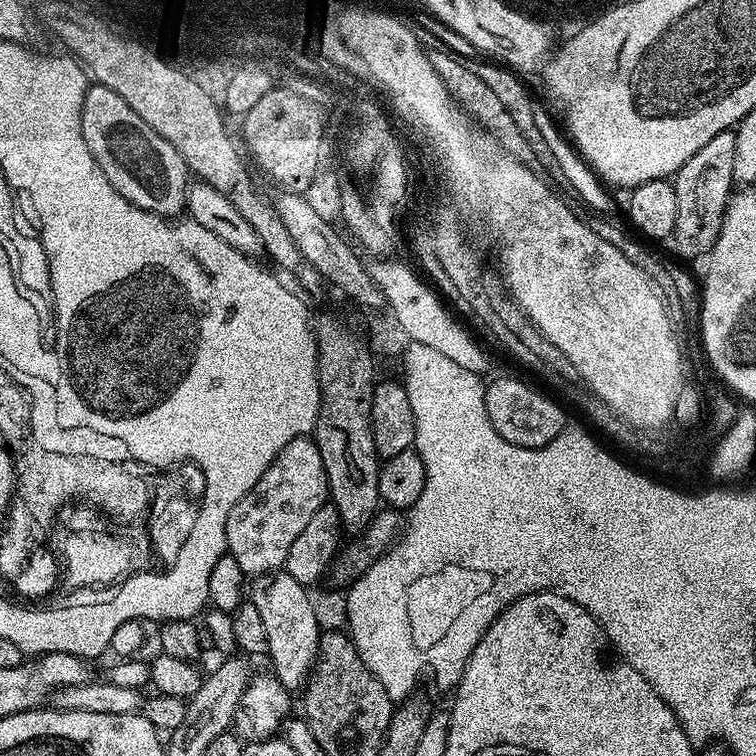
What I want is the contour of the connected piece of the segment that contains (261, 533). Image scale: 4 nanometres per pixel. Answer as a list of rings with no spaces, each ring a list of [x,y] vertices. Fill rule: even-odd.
[[[299,436],[278,453],[274,462],[270,462],[266,474],[262,474],[254,487],[230,510],[226,518],[227,555],[232,556],[238,566],[242,566],[245,577],[248,578],[281,571],[286,562],[286,554],[290,554],[290,546],[298,538],[298,533],[310,523],[310,517],[322,505],[329,503],[329,500],[326,466],[322,466],[322,454],[315,439]]]

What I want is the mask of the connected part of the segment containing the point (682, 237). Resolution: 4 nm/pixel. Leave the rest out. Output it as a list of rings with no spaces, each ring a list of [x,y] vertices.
[[[735,131],[714,134],[698,154],[686,158],[686,162],[672,180],[674,198],[678,198],[678,214],[674,218],[671,239],[676,240],[676,248],[684,256],[707,257],[722,230],[724,211],[734,191],[734,146]]]

